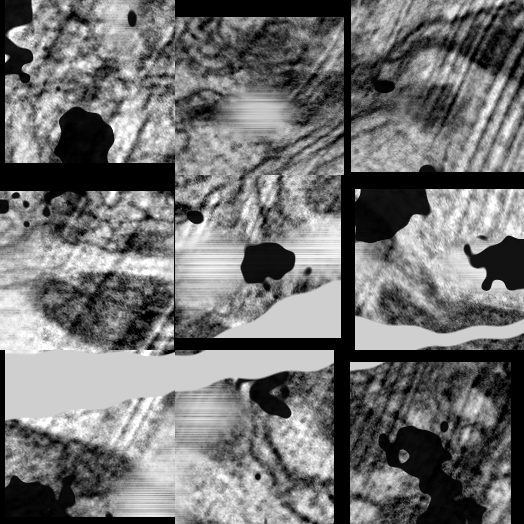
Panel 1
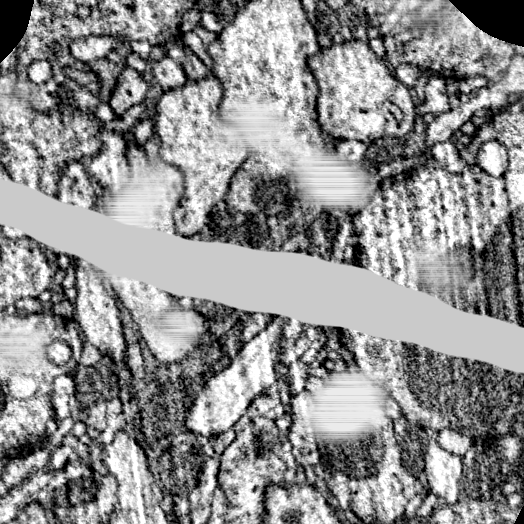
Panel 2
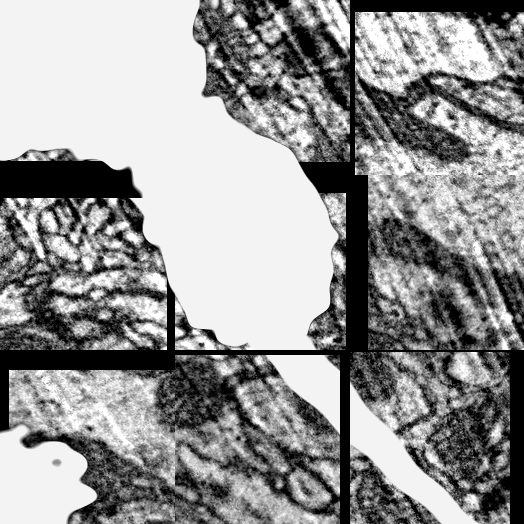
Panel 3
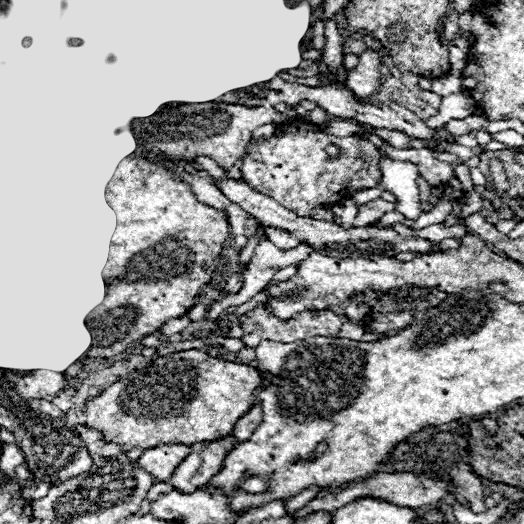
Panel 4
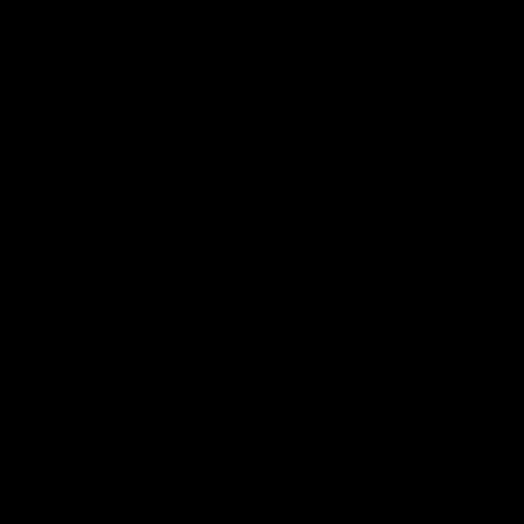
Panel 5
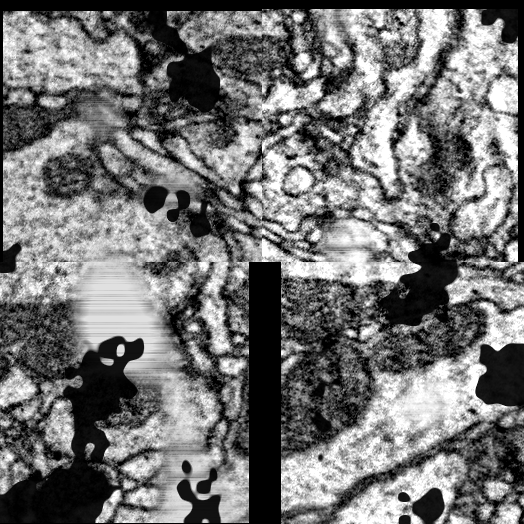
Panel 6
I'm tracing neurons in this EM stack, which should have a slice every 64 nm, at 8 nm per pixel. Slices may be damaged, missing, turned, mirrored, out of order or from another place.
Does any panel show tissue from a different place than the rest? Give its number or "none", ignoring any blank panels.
2

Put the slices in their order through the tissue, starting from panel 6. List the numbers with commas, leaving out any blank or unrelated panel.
6, 1, 4, 3

